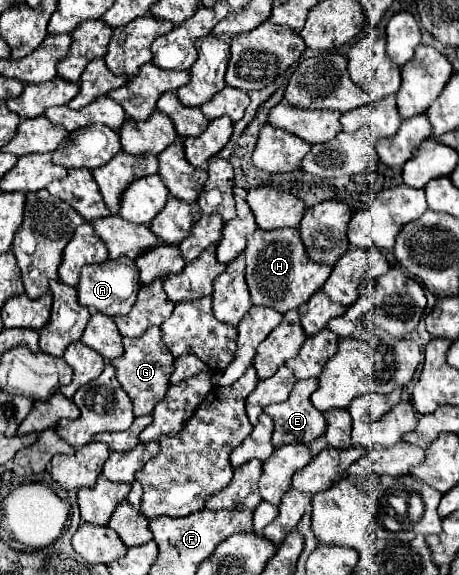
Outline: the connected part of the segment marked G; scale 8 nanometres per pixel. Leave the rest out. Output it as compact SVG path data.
M149 327L141 337L137 339L123 339L125 353L119 359L113 359L111 365L117 371L117 381L127 391L127 395L133 401L133 413L135 417L151 415L153 407L163 399L169 387L169 377L173 373L173 355L167 351L165 343L161 341L159 327Z

